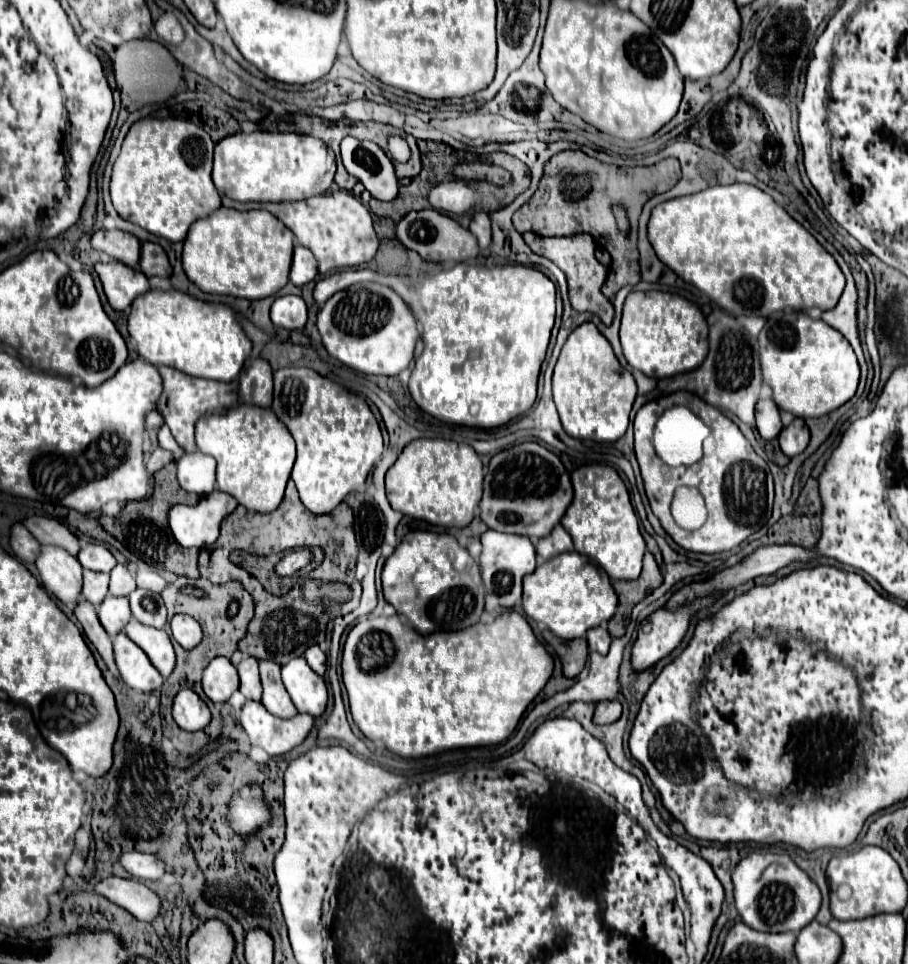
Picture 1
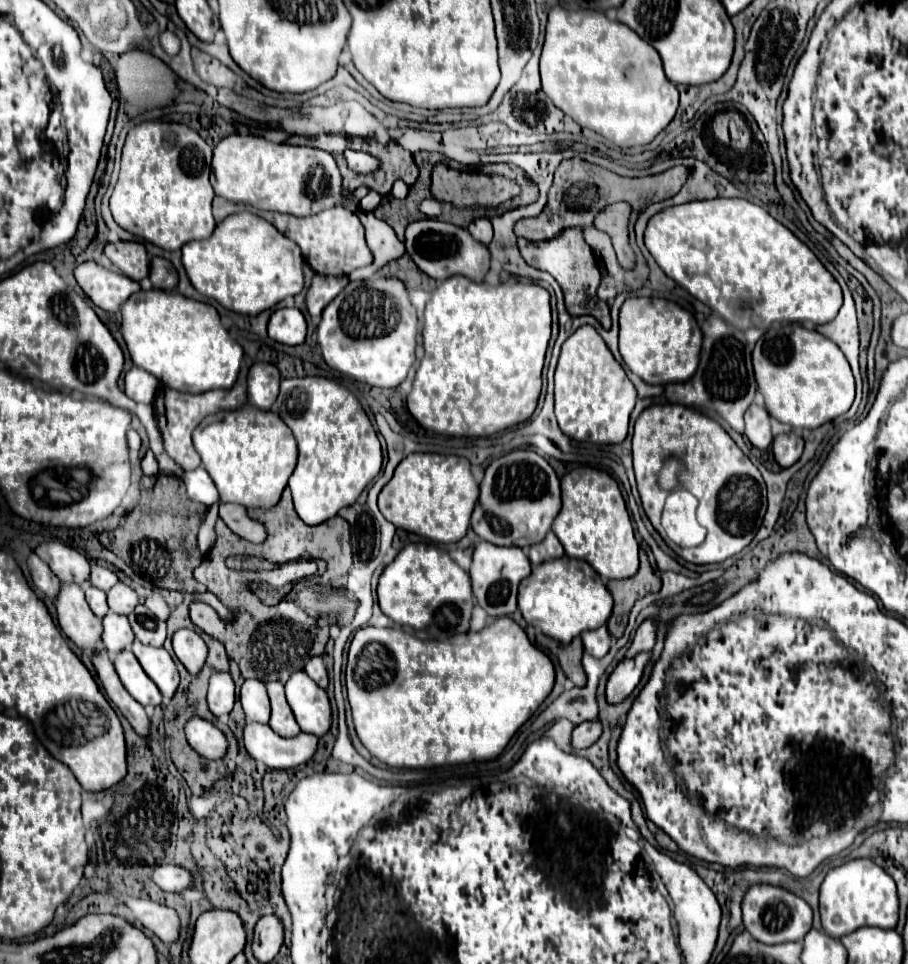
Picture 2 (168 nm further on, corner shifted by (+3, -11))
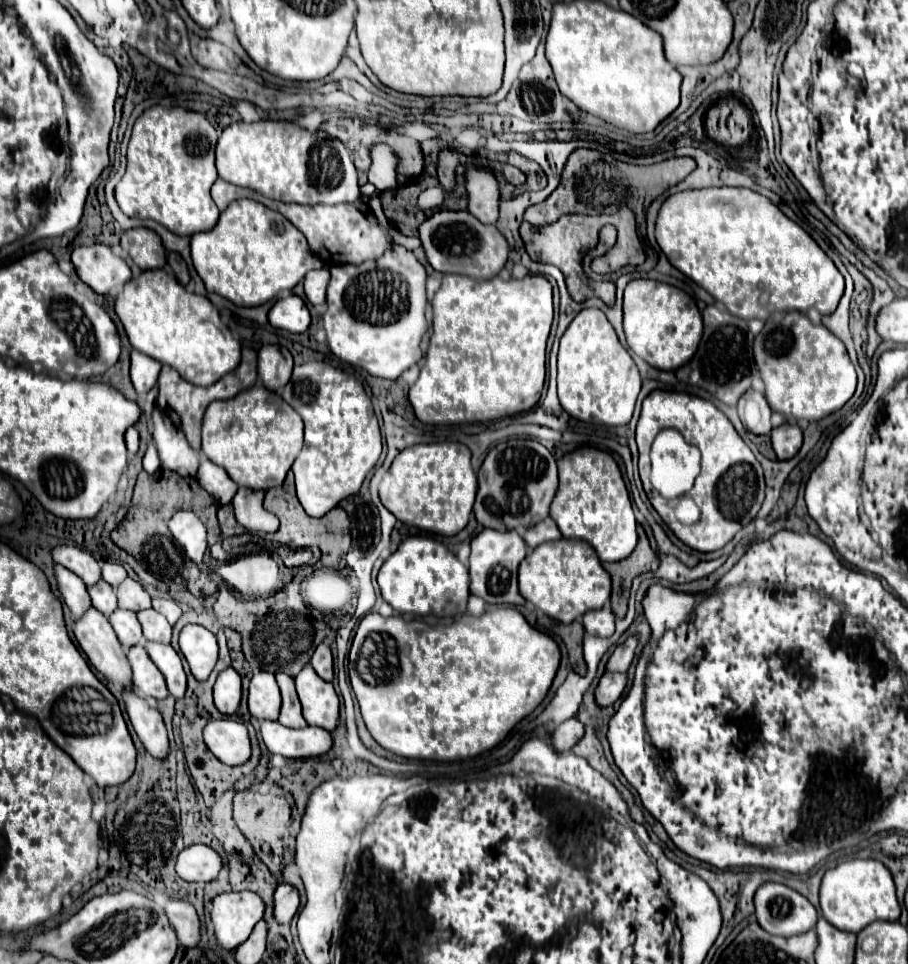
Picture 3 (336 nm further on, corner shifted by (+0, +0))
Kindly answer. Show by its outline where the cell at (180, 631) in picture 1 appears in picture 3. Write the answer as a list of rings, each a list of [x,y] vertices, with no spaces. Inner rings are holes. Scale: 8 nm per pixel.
[[[187,625],[179,637],[181,653],[185,655],[191,673],[197,681],[205,681],[217,663],[217,639],[201,625]]]

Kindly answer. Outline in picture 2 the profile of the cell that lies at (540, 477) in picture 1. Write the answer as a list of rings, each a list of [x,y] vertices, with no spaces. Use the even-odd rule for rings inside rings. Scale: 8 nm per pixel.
[[[518,450],[518,452],[508,452],[496,460],[490,462],[490,466],[486,468],[484,480],[480,484],[480,498],[478,504],[472,512],[472,528],[474,532],[486,540],[492,542],[496,546],[532,546],[544,540],[544,536],[548,534],[548,530],[552,528],[554,518],[558,516],[560,508],[562,508],[562,500],[560,500],[560,480],[554,472],[554,468],[536,452],[526,452],[526,450]]]

